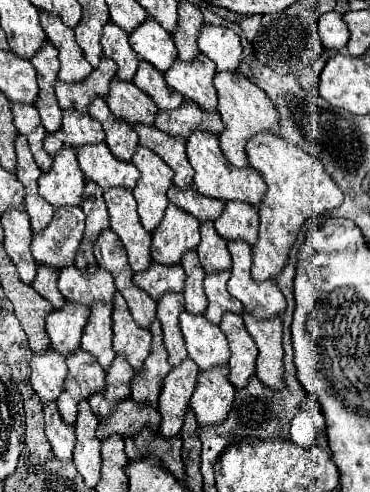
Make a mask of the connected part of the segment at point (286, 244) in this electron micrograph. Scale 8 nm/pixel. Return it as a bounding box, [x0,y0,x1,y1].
[246,132,342,280]

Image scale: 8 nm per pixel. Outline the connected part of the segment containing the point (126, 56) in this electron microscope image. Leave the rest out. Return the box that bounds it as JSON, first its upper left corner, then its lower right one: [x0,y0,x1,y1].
[102,22,138,80]

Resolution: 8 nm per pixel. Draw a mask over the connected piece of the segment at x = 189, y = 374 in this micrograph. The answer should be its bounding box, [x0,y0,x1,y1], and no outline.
[158,358,200,438]

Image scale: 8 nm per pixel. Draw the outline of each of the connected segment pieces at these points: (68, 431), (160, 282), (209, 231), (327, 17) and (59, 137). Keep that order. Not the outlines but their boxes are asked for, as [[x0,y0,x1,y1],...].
[[44,402,76,460],[134,262,184,300],[196,220,232,272],[318,12,348,50],[44,110,104,154]]

